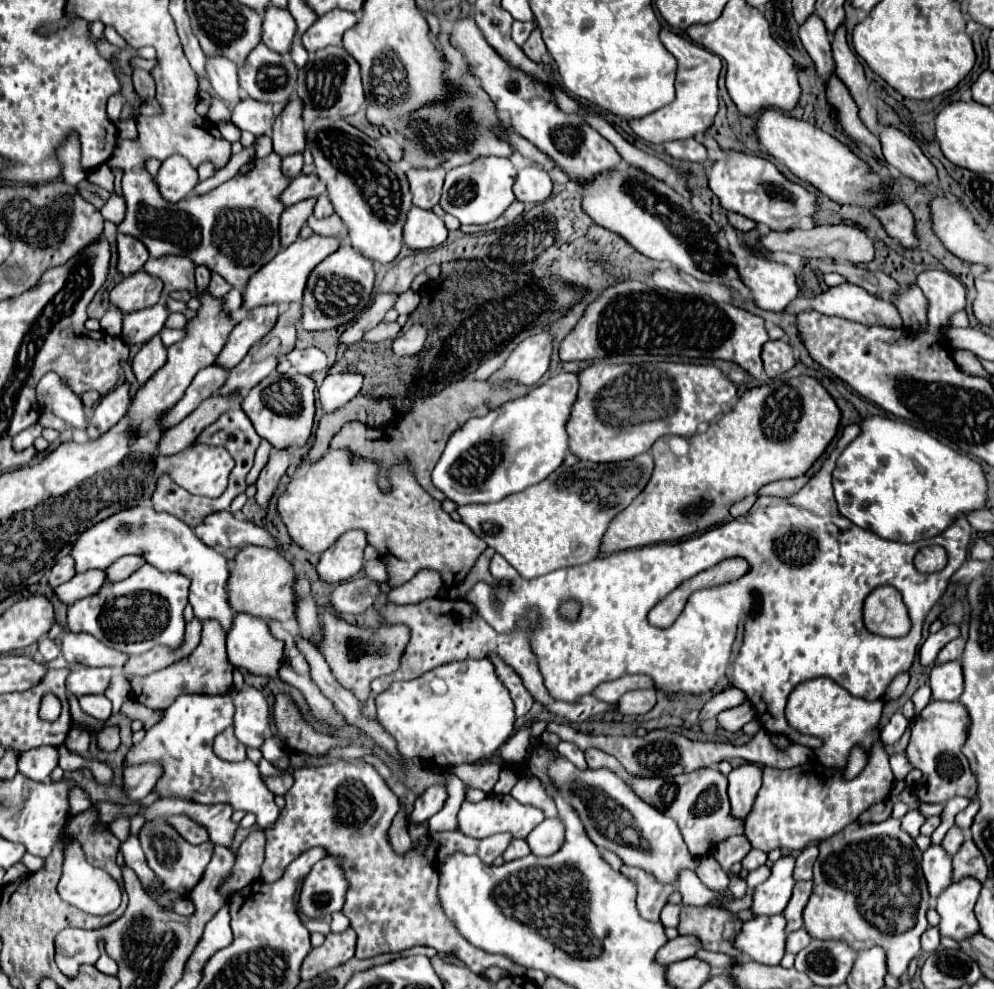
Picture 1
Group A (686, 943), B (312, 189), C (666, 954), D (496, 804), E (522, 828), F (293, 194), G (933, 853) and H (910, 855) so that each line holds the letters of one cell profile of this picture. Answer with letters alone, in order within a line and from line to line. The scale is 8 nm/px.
A C
B F
D E
G
H

